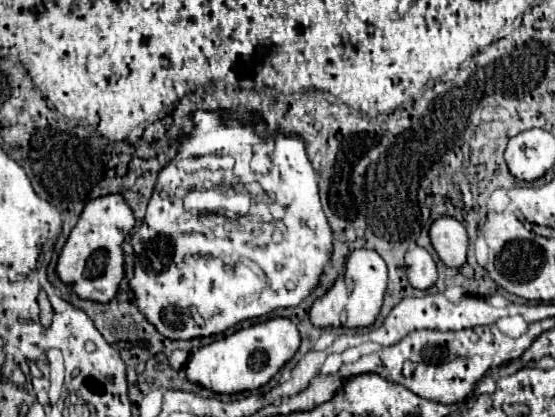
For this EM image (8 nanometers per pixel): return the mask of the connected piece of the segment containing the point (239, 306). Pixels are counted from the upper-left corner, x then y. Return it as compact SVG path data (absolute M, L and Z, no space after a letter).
M194 112L192 120L196 122L192 134L184 138L182 150L176 160L172 160L158 176L156 190L148 202L146 218L140 226L140 230L132 236L132 246L138 256L136 268L134 268L134 278L130 280L130 286L136 294L136 302L140 312L158 328L160 334L172 340L190 340L198 336L210 336L210 334L220 334L228 330L230 326L248 320L248 318L258 318L264 316L276 308L288 308L288 306L298 306L312 288L316 288L320 274L330 258L330 248L332 248L332 232L328 226L328 220L322 212L322 204L318 198L318 178L312 170L310 164L306 164L304 158L304 168L294 168L294 170L280 170L280 152L278 152L278 142L274 142L276 152L272 152L272 182L266 184L266 192L274 192L276 204L284 208L284 216L274 222L276 230L280 236L268 236L268 234L250 234L248 230L230 232L230 228L208 228L202 224L202 220L188 220L180 222L182 214L186 212L182 206L184 196L176 196L176 162L180 158L198 158L202 154L232 154L240 158L246 150L250 150L254 144L260 144L262 138L256 138L254 130L244 128L244 124L232 120L230 116L224 116L220 120L220 114L216 112Z

